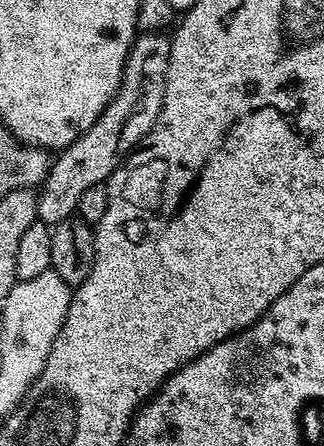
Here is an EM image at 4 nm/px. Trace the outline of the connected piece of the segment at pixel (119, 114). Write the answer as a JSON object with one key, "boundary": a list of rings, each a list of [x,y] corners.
{"boundary":[[[163,31],[140,32],[128,52],[128,61],[124,64],[124,73],[120,91],[108,103],[106,110],[70,146],[61,149],[49,165],[48,175],[41,184],[36,201],[37,219],[44,224],[54,226],[60,221],[73,217],[82,193],[90,186],[104,184],[112,172],[120,167],[125,154],[151,132],[158,114],[164,105],[164,87],[166,70],[170,62],[171,39]]]}

